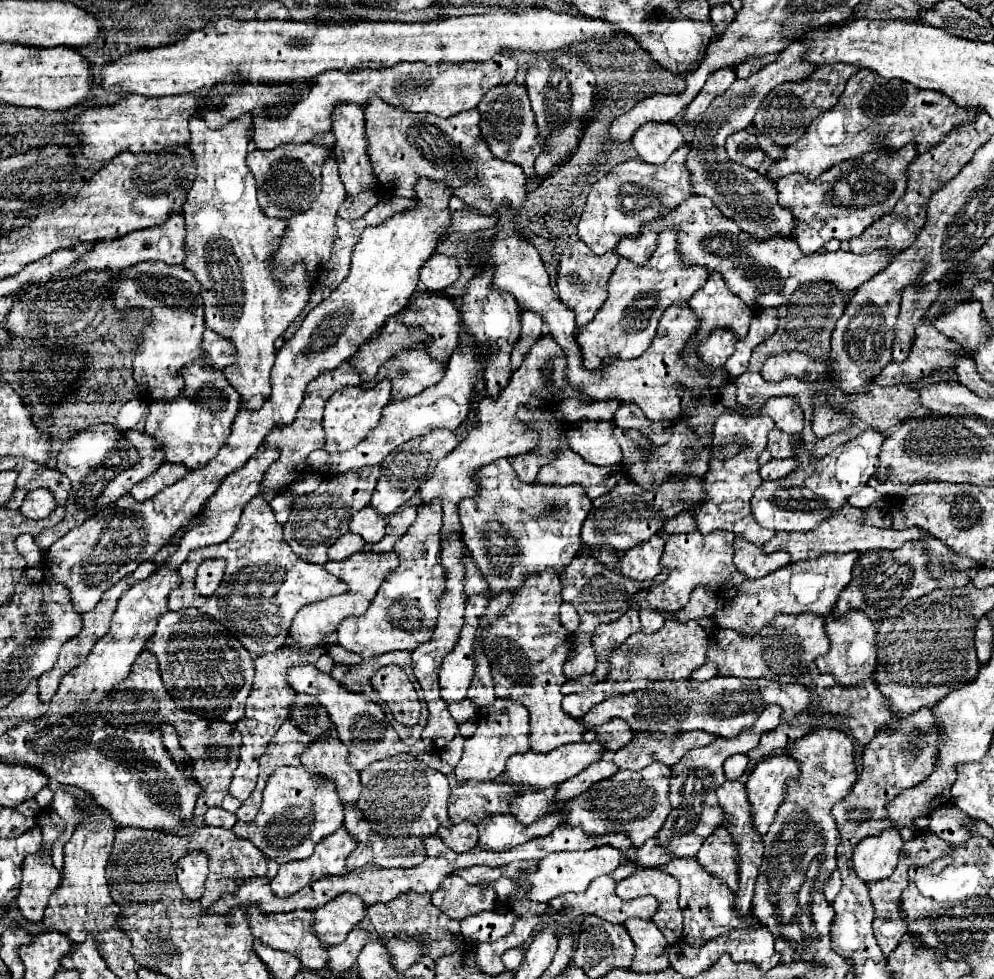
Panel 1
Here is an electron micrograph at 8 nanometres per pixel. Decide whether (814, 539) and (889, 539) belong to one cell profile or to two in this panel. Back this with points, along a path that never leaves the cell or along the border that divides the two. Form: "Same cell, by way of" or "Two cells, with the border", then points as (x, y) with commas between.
Same cell, by way of (846, 534), (857, 542)

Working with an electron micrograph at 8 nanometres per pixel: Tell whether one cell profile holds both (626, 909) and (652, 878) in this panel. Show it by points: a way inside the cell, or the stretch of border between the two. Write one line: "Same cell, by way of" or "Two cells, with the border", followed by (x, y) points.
Two cells, with the border (615, 883), (615, 893), (620, 898), (631, 900), (634, 898), (639, 898), (640, 896), (644, 896)

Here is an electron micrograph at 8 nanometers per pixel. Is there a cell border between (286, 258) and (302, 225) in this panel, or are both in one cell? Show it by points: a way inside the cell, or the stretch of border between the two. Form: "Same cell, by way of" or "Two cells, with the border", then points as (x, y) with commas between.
Same cell, by way of (299, 242)

